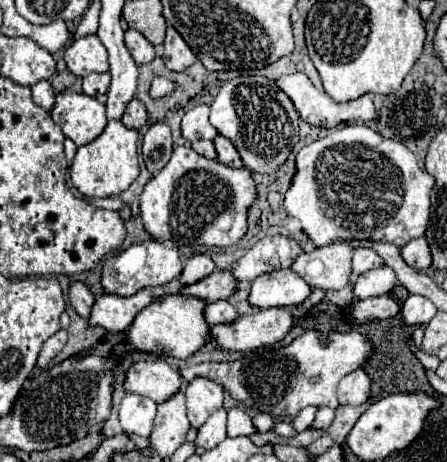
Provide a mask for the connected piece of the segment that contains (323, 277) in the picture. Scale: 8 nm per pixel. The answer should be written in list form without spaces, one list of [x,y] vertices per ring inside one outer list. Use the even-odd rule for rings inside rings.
[[[308,236],[312,241],[315,249],[310,252],[302,252],[294,264],[292,270],[296,274],[300,274],[312,288],[322,288],[322,290],[340,290],[348,284],[348,278],[352,274],[352,254],[354,248],[348,242],[332,242],[330,246],[316,246],[314,240]]]

